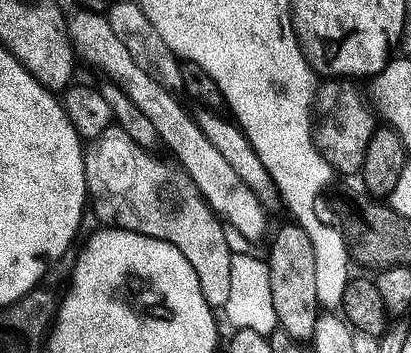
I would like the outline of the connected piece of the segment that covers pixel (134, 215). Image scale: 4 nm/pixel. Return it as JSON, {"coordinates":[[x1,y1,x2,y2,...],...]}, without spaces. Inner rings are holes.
{"coordinates":[[111,128,102,138,90,141,85,151,85,175,92,213,93,210,97,213,102,227,135,232,179,248,179,252,183,252,183,256,190,261,195,276,199,277,208,306,217,312,224,311,230,299,234,257,231,248,227,246,226,225,206,204,204,196,199,193,188,174,177,168,172,170,167,163,160,162,153,154,156,153,152,149,133,142,131,136,127,136,127,132,120,128]]}

